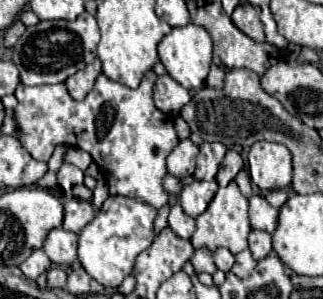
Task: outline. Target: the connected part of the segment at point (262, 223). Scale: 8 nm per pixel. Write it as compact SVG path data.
M252 196L250 198L250 224L256 230L274 232L278 222L278 210L266 202L264 196Z

